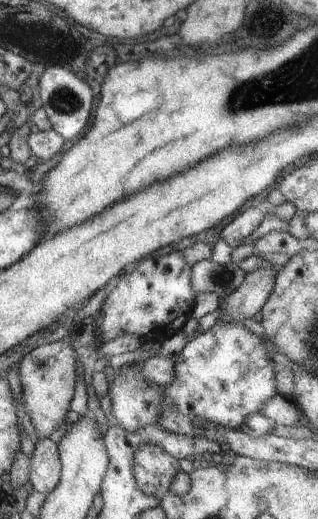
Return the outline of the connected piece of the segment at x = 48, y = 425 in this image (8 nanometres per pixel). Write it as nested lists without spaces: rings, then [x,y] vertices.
[[[58,341],[35,347],[19,364],[25,411],[31,419],[38,439],[49,438],[52,431],[63,426],[66,421],[66,413],[70,411],[76,387],[76,368],[74,366],[76,360],[73,352],[74,349],[66,341]]]

